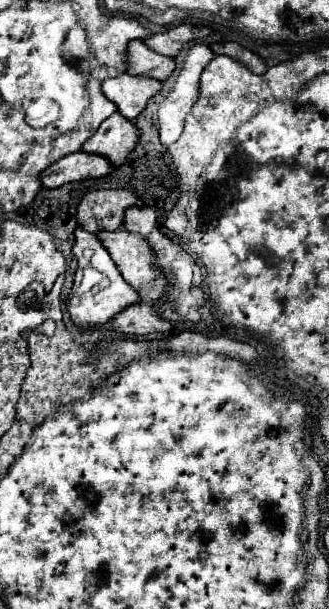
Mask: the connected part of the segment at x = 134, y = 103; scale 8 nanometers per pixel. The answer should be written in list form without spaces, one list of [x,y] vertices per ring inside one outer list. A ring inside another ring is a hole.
[[[119,75],[103,81],[103,95],[117,105],[117,111],[125,119],[135,119],[147,105],[147,101],[161,89],[161,81],[149,77]]]

